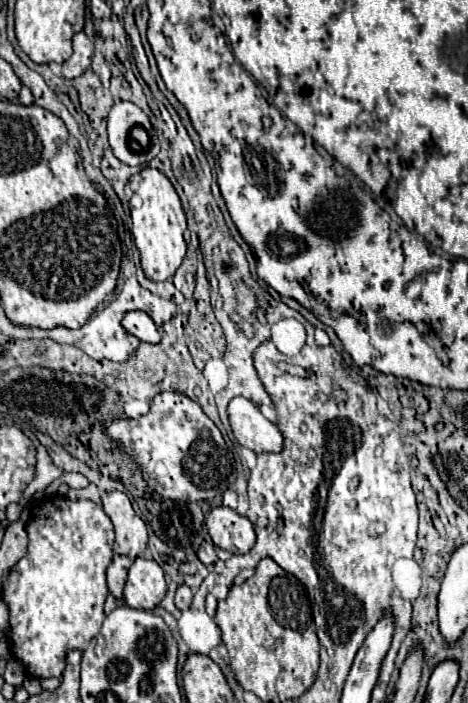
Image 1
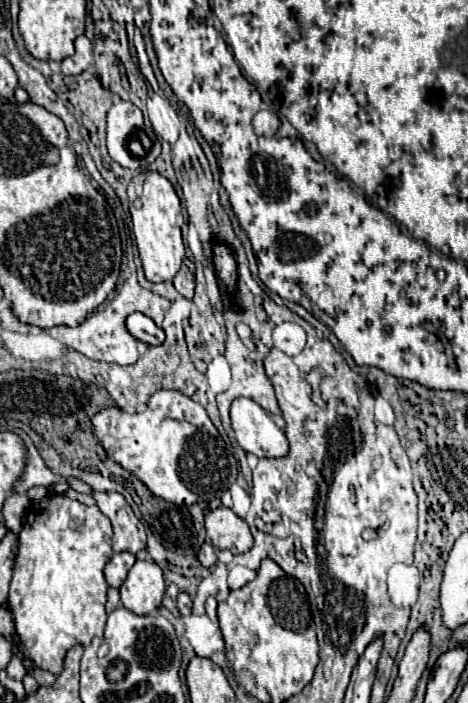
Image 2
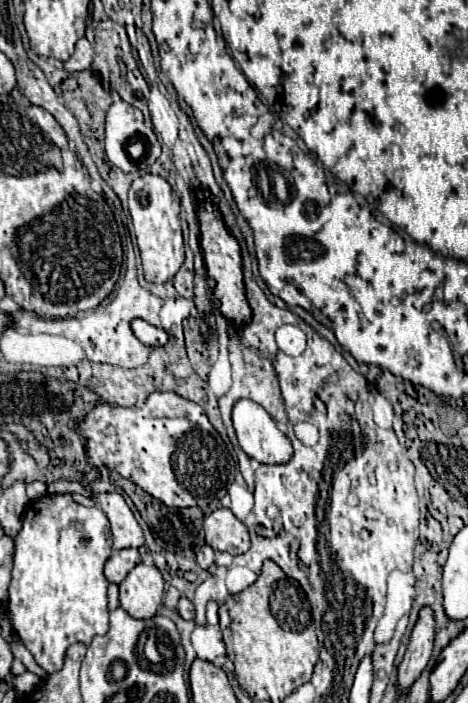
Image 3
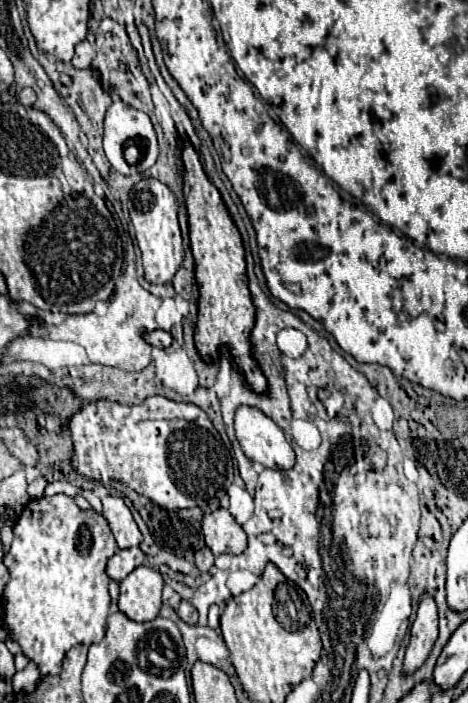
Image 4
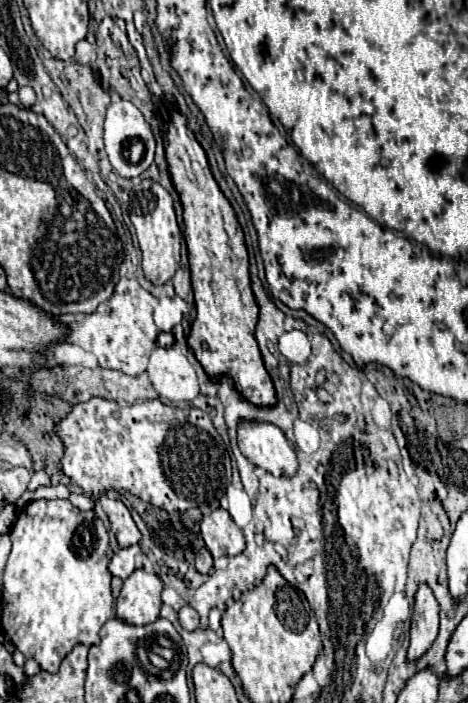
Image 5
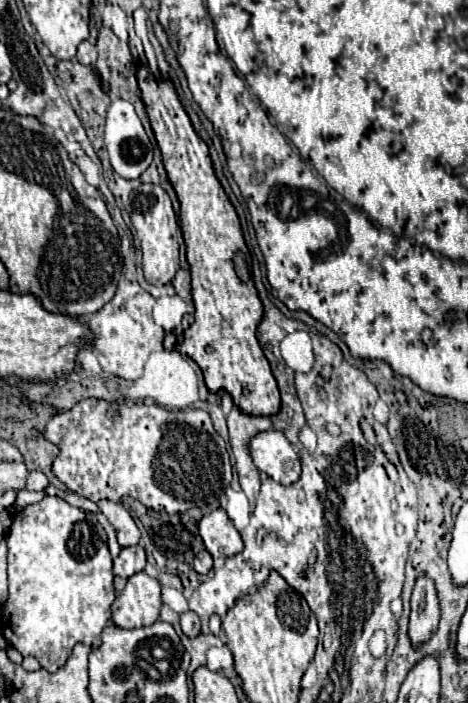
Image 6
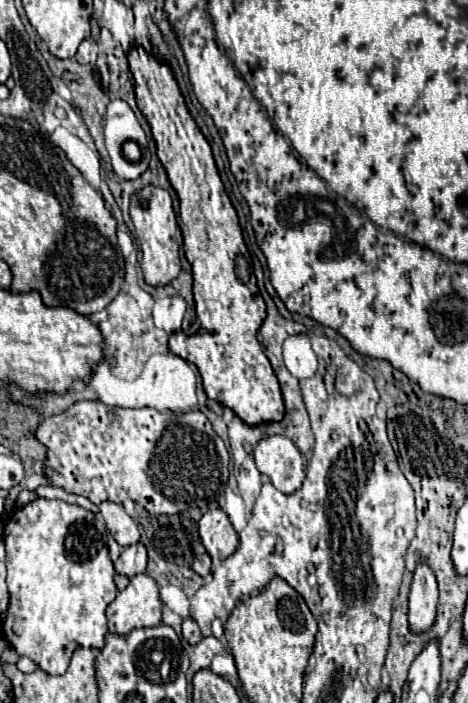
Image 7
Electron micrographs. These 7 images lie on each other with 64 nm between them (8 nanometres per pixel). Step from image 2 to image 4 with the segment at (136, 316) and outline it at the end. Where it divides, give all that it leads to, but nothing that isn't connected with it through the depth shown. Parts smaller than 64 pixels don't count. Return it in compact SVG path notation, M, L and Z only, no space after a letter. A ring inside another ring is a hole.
M156 330L156 332L150 332L148 334L148 342L152 346L158 346L158 348L168 348L172 344L172 336L170 332L164 332L164 330Z

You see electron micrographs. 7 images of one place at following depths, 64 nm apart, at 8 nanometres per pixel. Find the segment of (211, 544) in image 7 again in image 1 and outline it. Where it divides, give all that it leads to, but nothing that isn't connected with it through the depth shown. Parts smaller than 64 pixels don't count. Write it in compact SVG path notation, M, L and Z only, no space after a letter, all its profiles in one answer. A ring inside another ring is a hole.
M226 506L214 508L206 518L206 526L214 546L230 550L232 554L246 554L256 542L250 520Z

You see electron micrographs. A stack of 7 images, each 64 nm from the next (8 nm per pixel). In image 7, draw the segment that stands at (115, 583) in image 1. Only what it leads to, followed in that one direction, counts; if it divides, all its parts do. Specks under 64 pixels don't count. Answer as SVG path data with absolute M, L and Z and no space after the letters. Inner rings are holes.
M138 542L138 544L126 546L114 566L116 566L116 572L126 574L128 578L132 578L132 576L136 576L136 574L146 572L146 562L148 562L146 548L144 548L144 544Z

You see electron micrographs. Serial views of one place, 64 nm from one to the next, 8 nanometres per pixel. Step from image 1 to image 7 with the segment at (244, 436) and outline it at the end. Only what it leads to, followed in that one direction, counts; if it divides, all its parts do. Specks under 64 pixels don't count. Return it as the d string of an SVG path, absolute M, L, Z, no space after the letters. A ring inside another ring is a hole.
M268 436L264 440L260 440L260 444L254 450L254 458L256 458L256 466L258 470L270 478L270 482L282 492L282 494L294 494L302 488L304 478L306 478L306 460L300 454L300 450L296 448L296 444L292 444L292 440L288 440L286 436Z

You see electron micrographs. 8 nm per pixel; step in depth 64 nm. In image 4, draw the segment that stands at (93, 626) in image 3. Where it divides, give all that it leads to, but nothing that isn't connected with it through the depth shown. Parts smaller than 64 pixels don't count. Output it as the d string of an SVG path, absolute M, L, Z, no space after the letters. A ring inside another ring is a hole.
M68 496L34 498L22 510L14 526L14 542L4 558L10 580L4 588L4 624L20 644L26 658L38 664L42 674L58 674L66 652L76 644L96 644L104 638L104 624L110 610L106 562L114 556L116 540L104 516L94 510L80 510Z

